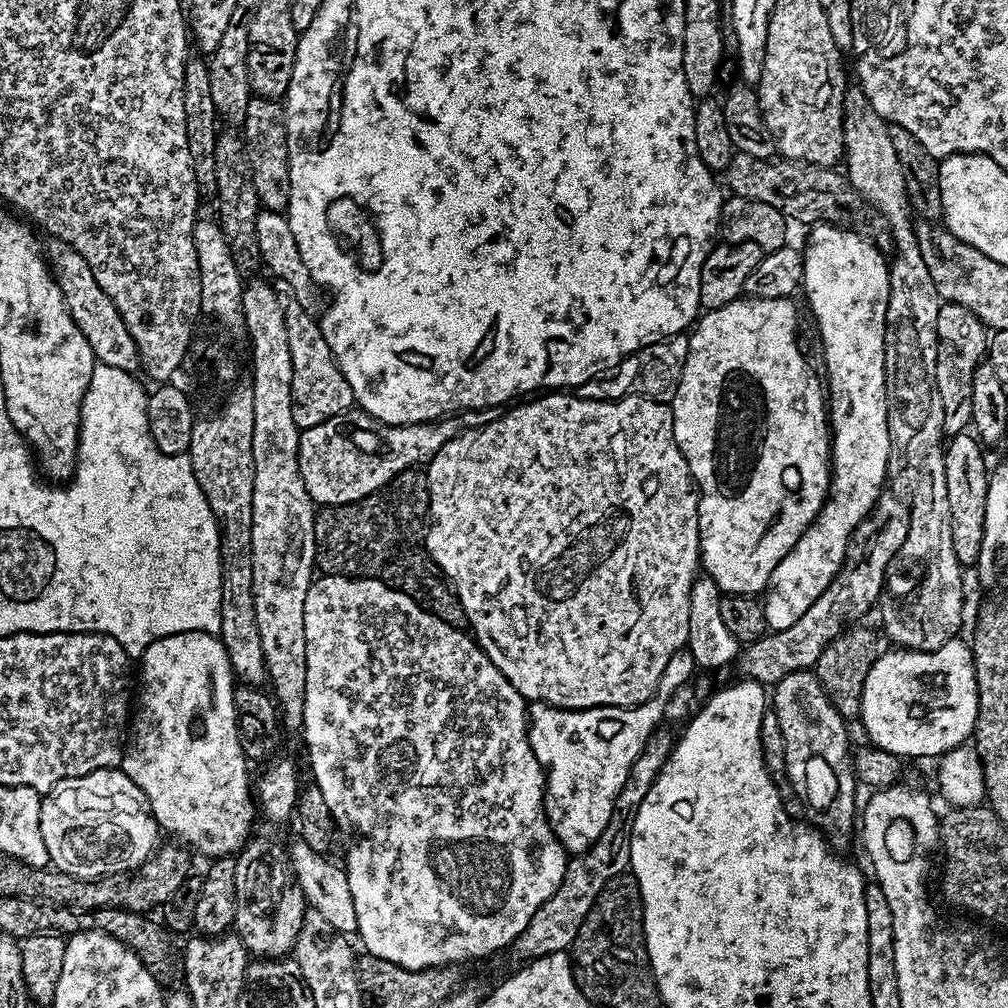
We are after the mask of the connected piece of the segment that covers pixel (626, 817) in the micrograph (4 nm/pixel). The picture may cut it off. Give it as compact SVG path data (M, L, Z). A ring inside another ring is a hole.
M661 722L656 725L656 731L652 737L644 743L644 749L638 754L638 758L632 763L630 774L614 801L614 810L610 814L610 822L606 822L606 830L594 842L594 846L587 848L585 852L573 855L560 880L560 885L553 890L552 896L545 895L541 899L538 910L534 910L534 918L518 934L518 938L512 941L511 951L516 951L521 956L521 961L531 962L549 956L555 952L568 952L571 949L574 938L598 894L614 877L627 873L630 868L630 838L632 837L632 823L636 817L638 806L650 794L650 786L658 778L662 766L670 758L673 746L676 745L678 736L668 722Z

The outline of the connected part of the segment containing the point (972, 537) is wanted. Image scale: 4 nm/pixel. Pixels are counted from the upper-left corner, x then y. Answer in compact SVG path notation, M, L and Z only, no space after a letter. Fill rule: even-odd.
M962 431L958 435L951 437L947 444L943 449L943 453L944 469L946 470L948 526L952 535L952 549L961 565L972 566L975 565L982 546L984 499L988 493L990 468L989 465L984 465L983 450L985 451L985 449L975 435Z

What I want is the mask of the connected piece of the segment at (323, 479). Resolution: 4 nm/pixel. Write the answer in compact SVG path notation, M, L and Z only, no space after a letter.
M353 406L346 412L340 412L301 431L298 442L300 477L310 498L317 505L355 504L357 500L363 500L365 496L373 496L380 489L391 484L393 478L399 476L401 472L427 465L428 461L434 458L434 454L442 450L447 440L459 436L465 428L480 428L495 420L497 415L496 408L477 408L433 420L427 424L384 424L381 420L374 419L369 412Z

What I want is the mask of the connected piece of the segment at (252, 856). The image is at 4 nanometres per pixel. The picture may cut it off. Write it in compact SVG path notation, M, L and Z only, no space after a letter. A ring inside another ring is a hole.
M253 835L240 849L236 862L236 922L235 935L248 947L249 953L256 958L284 958L296 947L296 939L302 930L306 901L304 891L296 883L292 872L289 853L276 840L268 836Z

